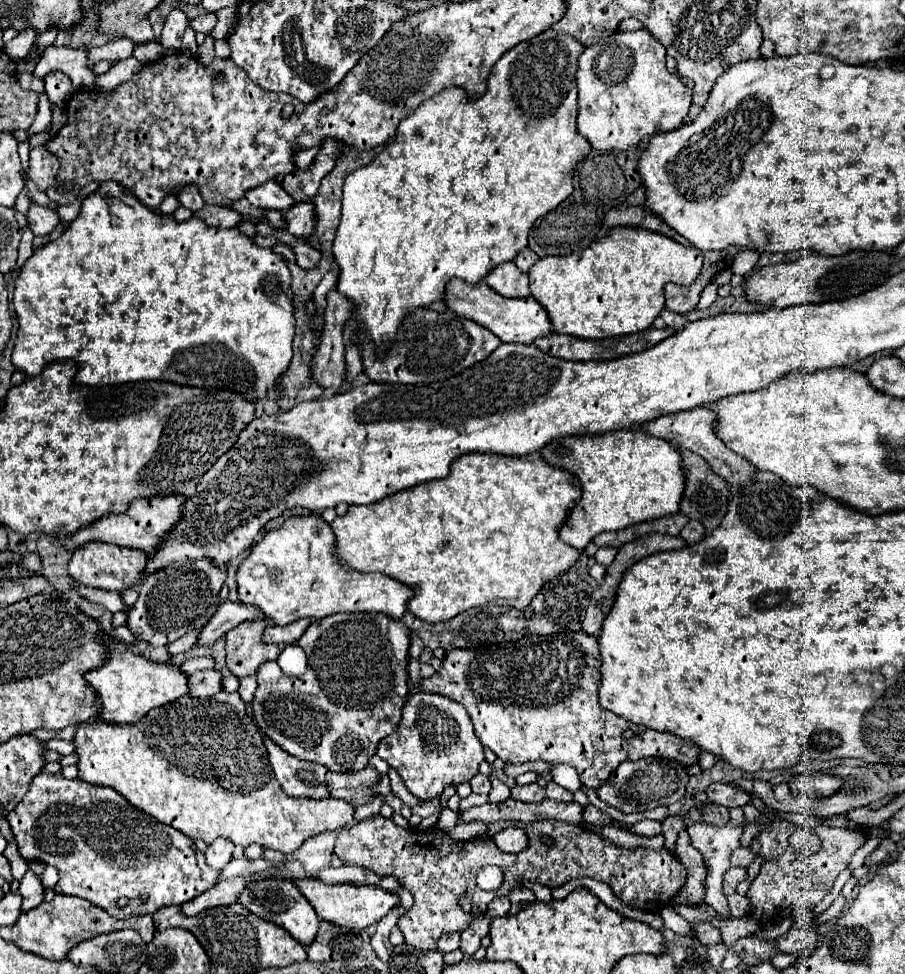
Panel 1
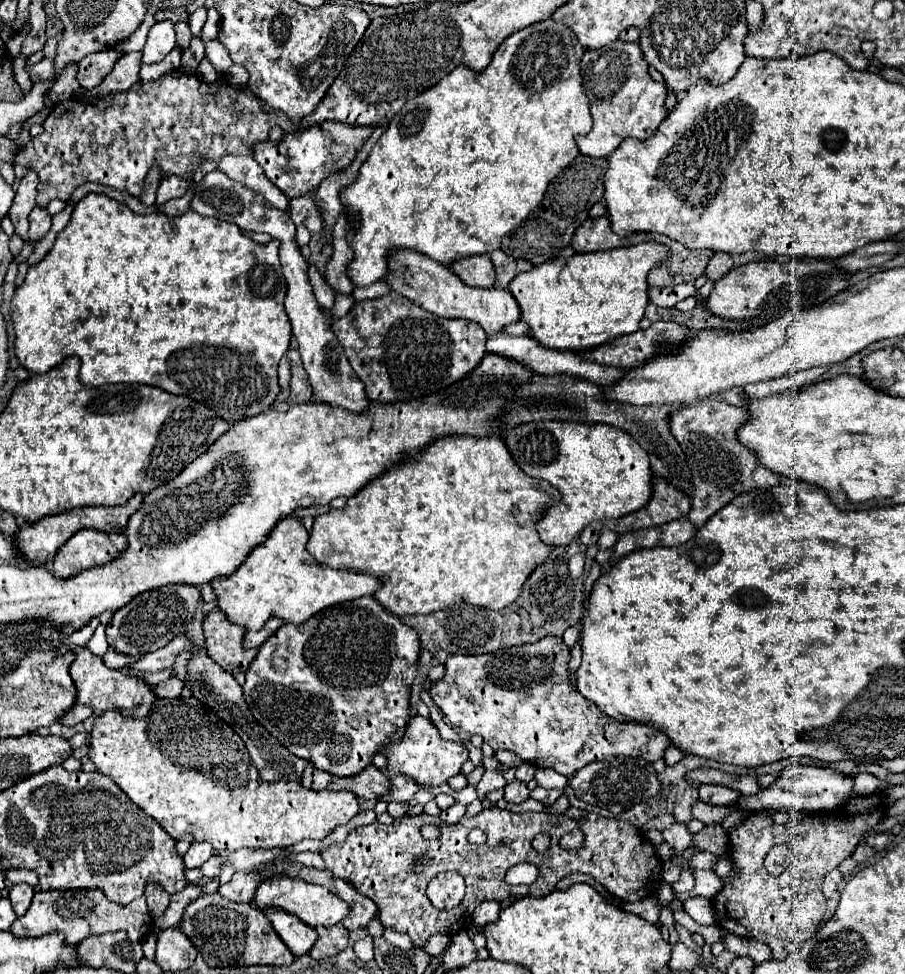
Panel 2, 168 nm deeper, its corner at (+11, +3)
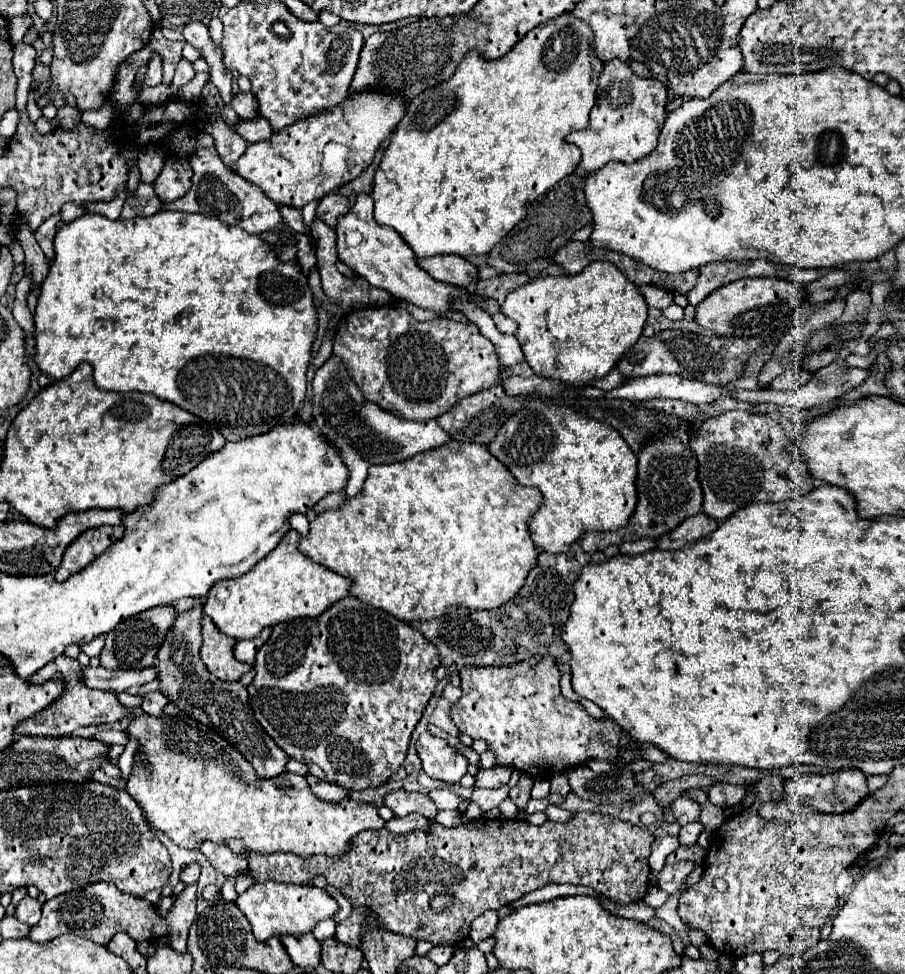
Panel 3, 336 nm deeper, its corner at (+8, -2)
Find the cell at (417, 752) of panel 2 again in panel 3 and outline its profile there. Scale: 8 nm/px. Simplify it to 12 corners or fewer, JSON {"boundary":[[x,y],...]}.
{"boundary":[[420,734],[422,770],[458,782],[468,760],[446,740]]}

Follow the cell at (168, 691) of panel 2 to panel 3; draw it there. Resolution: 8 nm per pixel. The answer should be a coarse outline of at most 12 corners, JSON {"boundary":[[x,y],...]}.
{"boundary":[[160,690],[148,692],[142,710],[150,716],[160,716],[168,704],[168,696]]}

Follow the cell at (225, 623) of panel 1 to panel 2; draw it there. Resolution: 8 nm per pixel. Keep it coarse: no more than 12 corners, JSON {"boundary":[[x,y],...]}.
{"boundary":[[175,637],[163,649],[129,665],[133,671],[169,669],[181,651],[191,647],[187,637]]}

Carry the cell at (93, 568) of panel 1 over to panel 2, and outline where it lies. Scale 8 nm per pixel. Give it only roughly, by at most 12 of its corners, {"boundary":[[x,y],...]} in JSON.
{"boundary":[[81,529],[55,555],[53,575],[71,577],[113,561],[125,533]]}

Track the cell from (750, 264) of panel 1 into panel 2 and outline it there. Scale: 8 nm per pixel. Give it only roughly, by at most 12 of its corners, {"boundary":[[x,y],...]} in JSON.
{"boundary":[[757,251],[713,253],[705,277],[719,281],[733,267],[769,259]]}

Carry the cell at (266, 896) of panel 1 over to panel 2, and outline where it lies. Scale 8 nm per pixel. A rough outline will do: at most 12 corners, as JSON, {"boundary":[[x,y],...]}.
{"boundary":[[265,911],[273,929],[295,957],[311,951],[313,927],[295,915]]}

